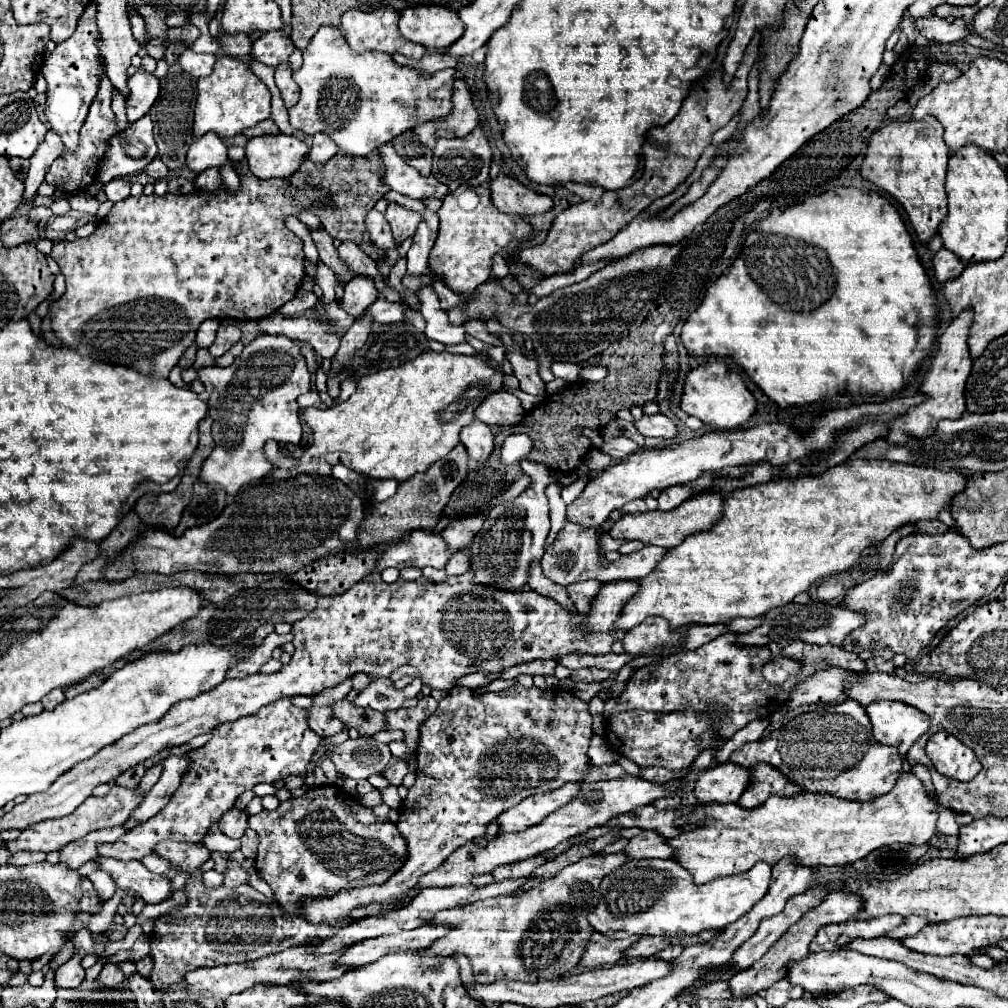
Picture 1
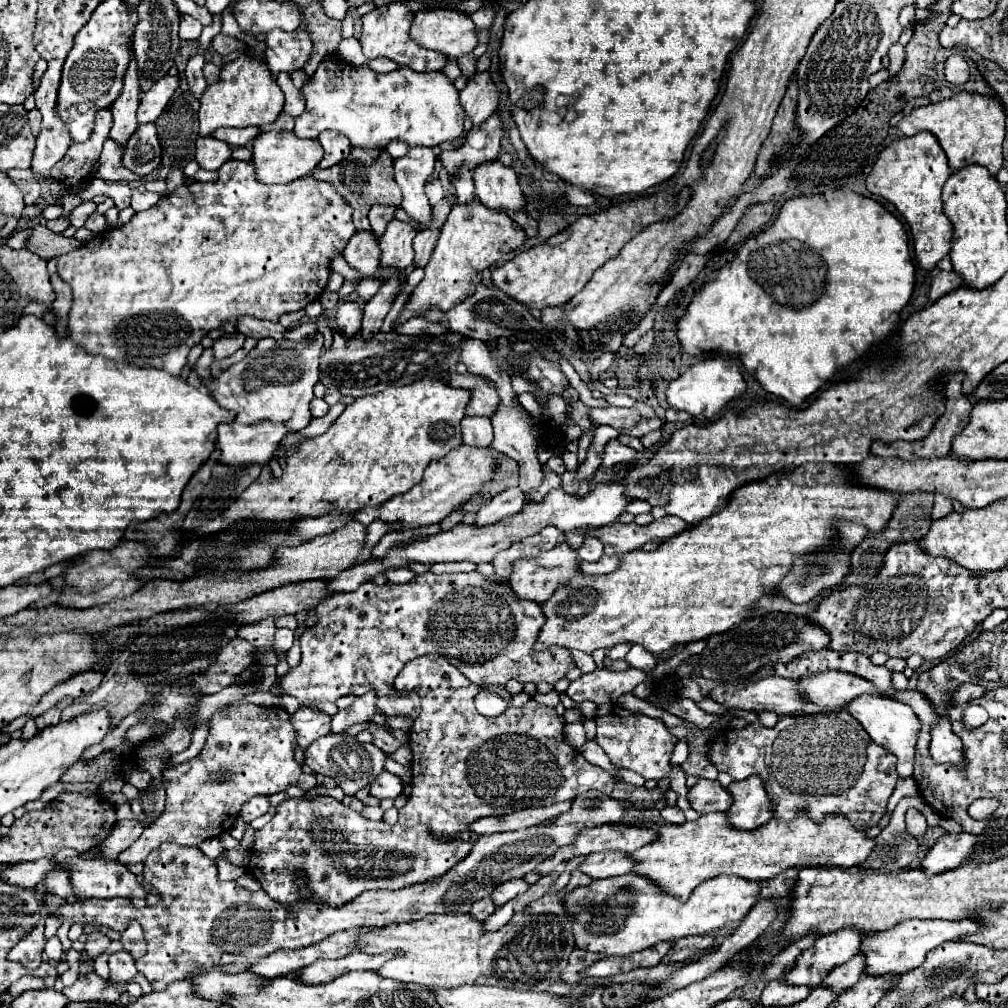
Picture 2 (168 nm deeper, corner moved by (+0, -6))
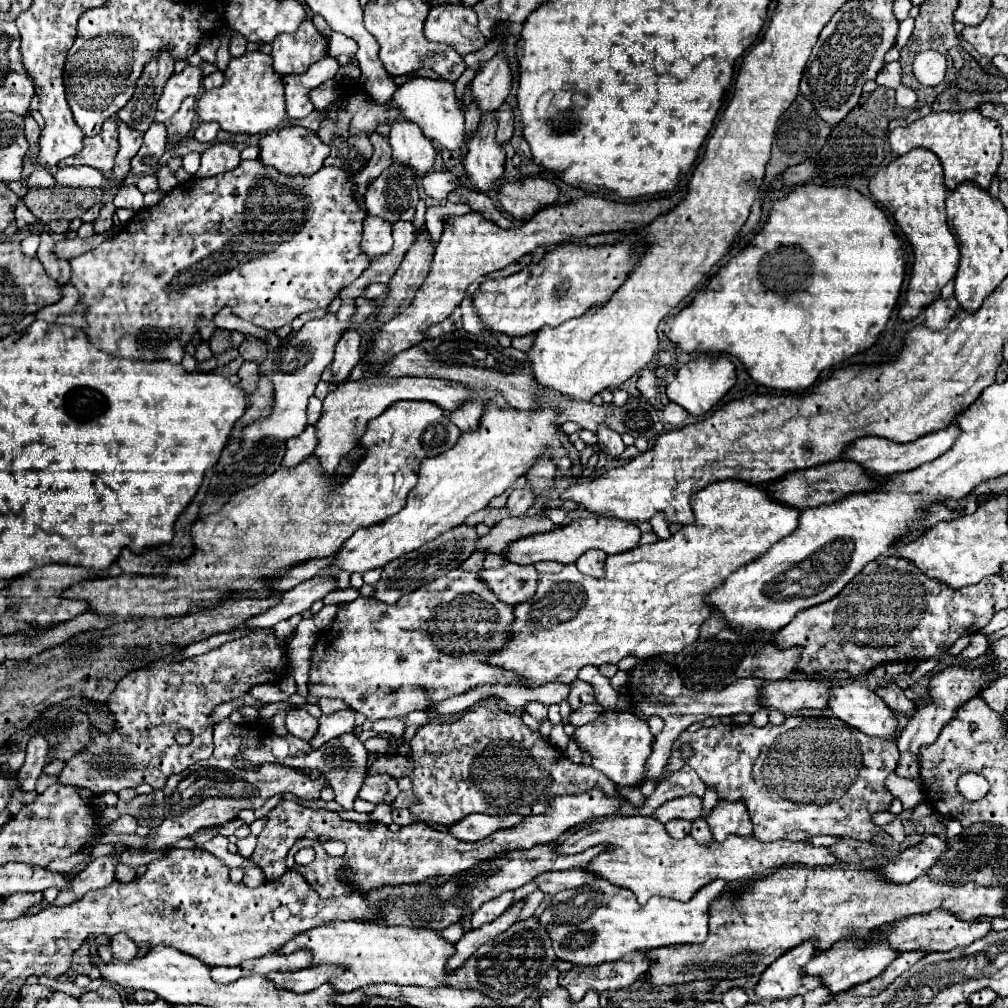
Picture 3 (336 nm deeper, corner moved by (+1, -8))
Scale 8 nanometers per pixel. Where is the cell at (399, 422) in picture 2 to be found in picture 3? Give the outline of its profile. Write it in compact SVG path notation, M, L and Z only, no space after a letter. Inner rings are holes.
M400 401L388 407L380 417L368 423L360 445L366 447L366 455L354 467L338 489L330 491L328 485L334 475L322 475L314 457L308 457L294 469L280 467L270 477L262 479L258 485L248 487L246 491L236 493L218 513L204 515L192 525L194 553L186 561L172 563L166 571L166 577L140 577L140 575L120 575L112 579L86 579L68 587L62 597L82 599L88 603L88 611L106 617L112 623L130 621L134 617L184 617L196 609L216 607L234 597L256 597L264 599L274 593L268 581L282 577L290 567L304 563L308 559L324 559L334 555L340 545L352 537L360 527L370 527L388 517L396 515L404 505L408 493L414 489L418 477L416 471L426 457L440 455L448 451L456 437L448 437L448 425L442 423L446 411L428 401Z

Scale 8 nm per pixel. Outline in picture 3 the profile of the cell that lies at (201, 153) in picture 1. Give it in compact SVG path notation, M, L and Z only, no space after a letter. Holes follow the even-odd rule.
M216 143L202 153L202 163L200 163L200 169L196 171L196 177L220 175L236 169L238 165L240 165L240 151L234 145Z

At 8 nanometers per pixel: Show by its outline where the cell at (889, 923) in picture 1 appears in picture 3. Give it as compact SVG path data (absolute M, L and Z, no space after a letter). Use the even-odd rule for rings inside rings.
M804 941L796 949L784 953L780 961L768 965L768 969L760 975L760 981L754 989L760 1001L768 999L790 999L796 995L806 995L808 991L820 987L818 977L802 975L802 967L814 957L814 941Z

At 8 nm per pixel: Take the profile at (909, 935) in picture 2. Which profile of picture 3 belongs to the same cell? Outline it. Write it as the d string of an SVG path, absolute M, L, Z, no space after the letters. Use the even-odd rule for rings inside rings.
M882 935L882 941L872 943L868 947L864 947L864 943L866 941L860 941L860 939L842 939L834 945L834 949L814 955L812 961L808 961L808 965L804 965L804 973L822 977L820 983L824 987L828 987L830 993L840 993L854 985L860 985L860 983L866 983L866 981L878 977L886 969L886 965L890 965L898 957L898 953L888 945L886 935Z

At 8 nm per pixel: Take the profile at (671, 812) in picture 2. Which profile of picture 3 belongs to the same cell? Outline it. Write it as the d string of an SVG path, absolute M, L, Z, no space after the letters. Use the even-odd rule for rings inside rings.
M674 819L674 821L668 821L666 823L666 831L670 833L670 837L674 839L682 839L690 833L692 829L692 821L684 821L684 819Z

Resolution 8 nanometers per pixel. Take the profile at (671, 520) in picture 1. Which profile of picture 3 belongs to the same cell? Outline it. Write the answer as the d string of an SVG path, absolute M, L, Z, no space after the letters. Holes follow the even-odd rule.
M588 517L588 519L572 521L564 527L548 531L548 533L522 537L516 543L508 545L508 549L504 551L504 557L506 557L506 561L518 563L518 565L532 565L538 561L576 563L578 557L589 549L600 549L606 555L616 555L616 553L624 553L628 549L634 549L638 545L638 535L640 535L638 527L628 521L606 519L606 517Z

